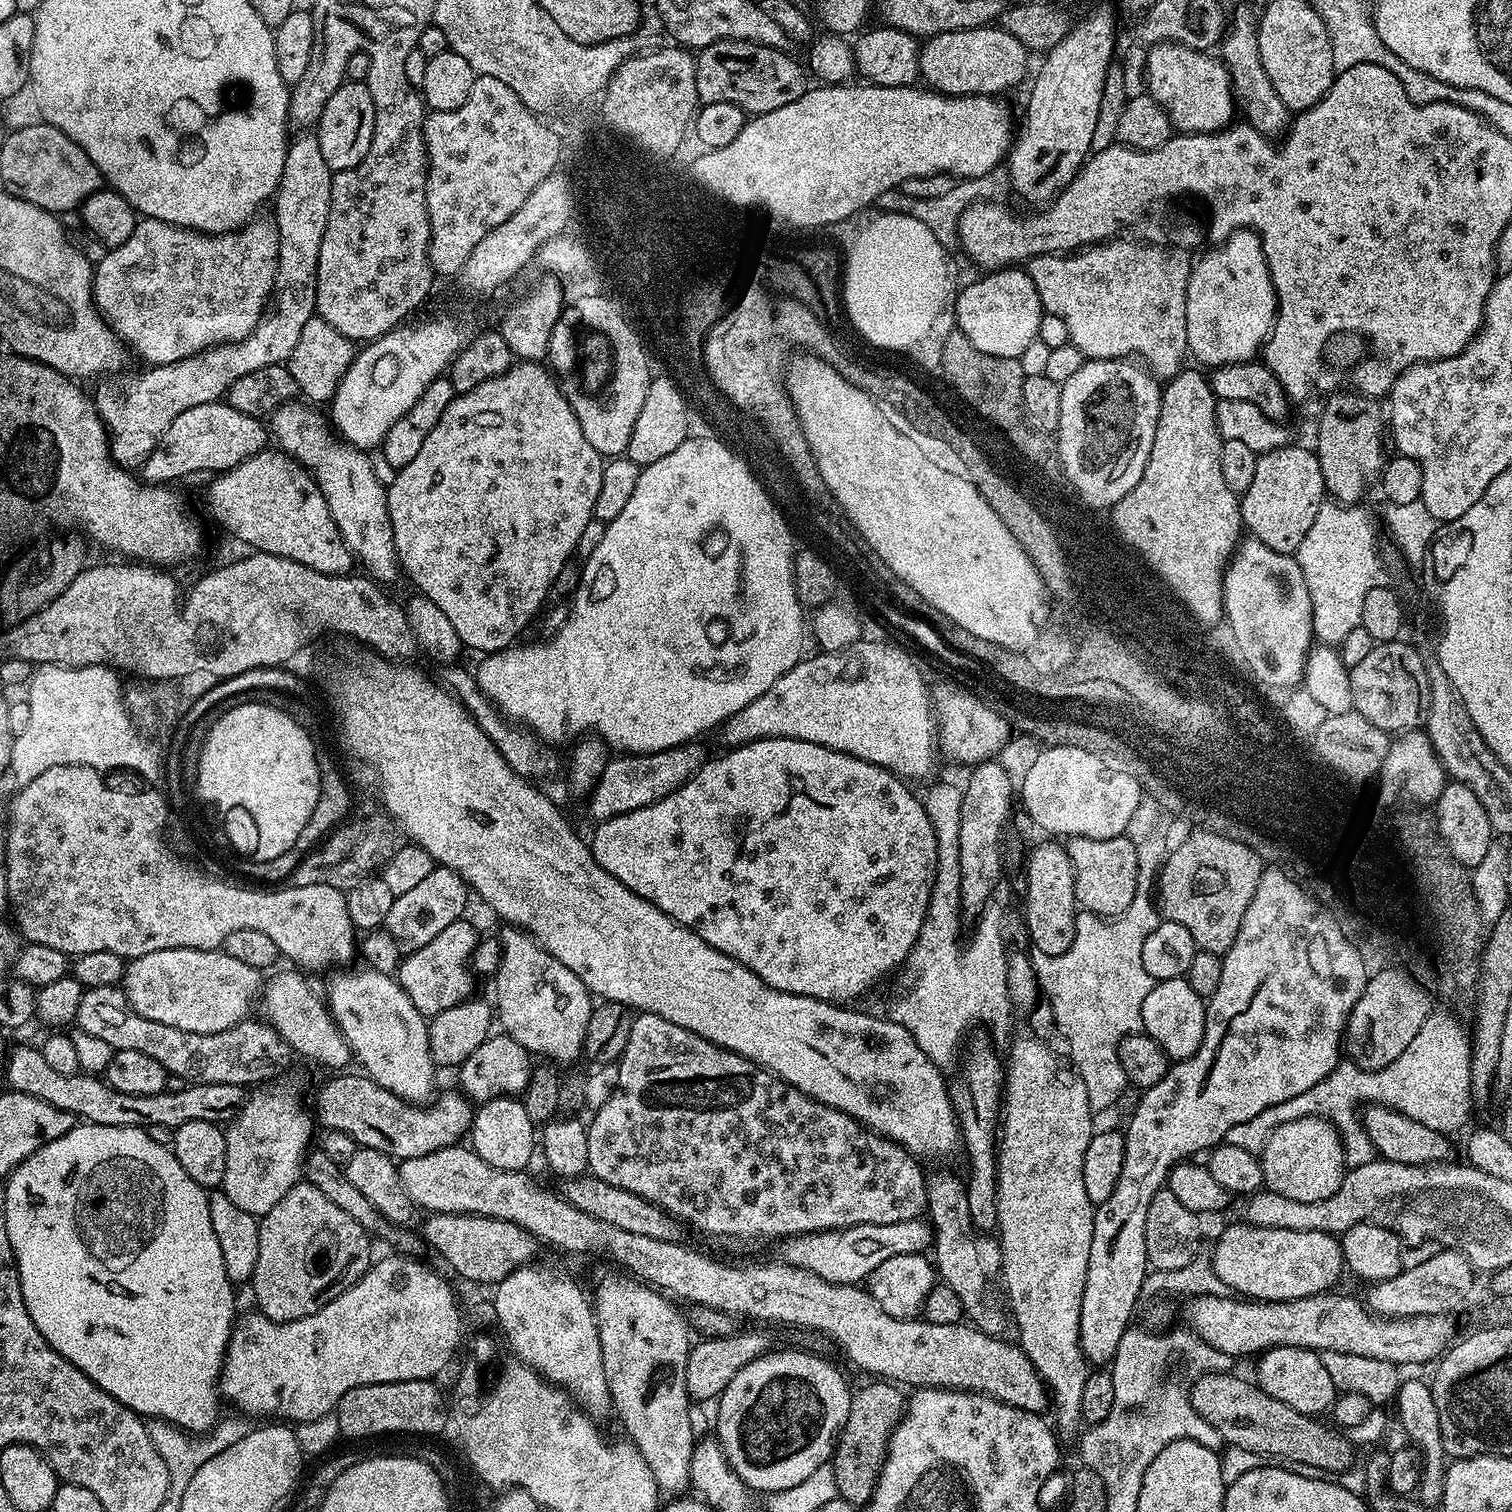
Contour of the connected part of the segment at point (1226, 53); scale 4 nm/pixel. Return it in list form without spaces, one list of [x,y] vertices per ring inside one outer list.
[[[1244,4],[1238,5],[1230,12],[1230,30],[1225,31],[1218,45],[1218,56],[1228,69],[1235,101],[1238,103],[1239,111],[1244,111],[1243,119],[1263,136],[1276,138],[1289,127],[1290,109],[1286,102],[1282,102],[1282,98],[1278,98],[1278,90],[1274,90],[1270,77],[1266,75],[1266,66],[1262,66],[1262,54],[1258,54],[1256,37],[1257,23],[1258,16],[1255,11],[1252,13]]]

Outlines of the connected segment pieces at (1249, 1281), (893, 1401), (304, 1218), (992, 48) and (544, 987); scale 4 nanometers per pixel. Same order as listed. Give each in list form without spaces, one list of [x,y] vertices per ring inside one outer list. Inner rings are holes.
[[[1237,1222],[1217,1238],[1216,1248],[1213,1247],[1211,1253],[1214,1274],[1218,1274],[1225,1289],[1253,1301],[1291,1301],[1320,1293],[1331,1293],[1337,1287],[1335,1284],[1339,1282],[1340,1275],[1345,1275],[1346,1272],[1340,1241],[1330,1232],[1263,1228]]]
[[[868,1382],[872,1384],[864,1384],[860,1389],[855,1389],[852,1392],[852,1401],[850,1402],[850,1414],[846,1418],[846,1422],[844,1423],[843,1428],[840,1429],[835,1445],[832,1449],[832,1454],[830,1457],[830,1463],[833,1466],[834,1470],[834,1481],[837,1487],[836,1495],[841,1500],[845,1500],[846,1502],[850,1502],[851,1504],[857,1506],[863,1506],[870,1502],[870,1498],[874,1494],[874,1490],[876,1489],[876,1483],[878,1482],[878,1478],[880,1477],[880,1471],[882,1470],[882,1466],[884,1465],[884,1455],[888,1453],[888,1439],[892,1437],[892,1431],[896,1429],[896,1425],[899,1424],[901,1416],[904,1415],[904,1410],[906,1407],[906,1396],[905,1393],[900,1393],[901,1389],[897,1387],[895,1383],[892,1382]]]
[[[297,1181],[268,1213],[259,1217],[259,1221],[258,1262],[254,1265],[250,1289],[256,1295],[258,1311],[279,1324],[294,1322],[322,1310],[322,1306],[338,1298],[342,1290],[354,1286],[374,1263],[370,1234],[308,1181]]]
[[[999,26],[954,30],[923,41],[920,76],[929,89],[945,96],[996,96],[1023,82],[1028,57],[1030,52],[1024,44]]]
[[[511,926],[499,933],[501,960],[494,981],[496,1000],[494,1012],[503,1031],[521,1044],[533,1057],[557,1065],[572,1064],[581,1059],[586,1038],[586,1026],[594,1007],[594,997],[574,970],[566,970],[537,944],[527,932]]]

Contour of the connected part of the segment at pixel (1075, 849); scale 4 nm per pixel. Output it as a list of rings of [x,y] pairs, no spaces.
[[[1127,834],[1101,840],[1073,836],[1066,847],[1072,863],[1076,902],[1083,911],[1094,912],[1101,918],[1111,918],[1130,906],[1136,893],[1138,858],[1135,856],[1135,844]]]

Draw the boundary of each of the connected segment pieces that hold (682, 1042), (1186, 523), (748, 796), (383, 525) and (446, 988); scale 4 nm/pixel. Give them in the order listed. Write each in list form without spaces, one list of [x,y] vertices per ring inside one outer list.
[[[661,1023],[660,1036],[652,1040],[652,1056],[660,1060],[656,1072],[643,1072],[642,1069],[624,1068],[620,1073],[620,1082],[616,1092],[606,1102],[606,1106],[595,1109],[596,1116],[587,1125],[589,1137],[600,1143],[600,1152],[604,1155],[604,1168],[593,1163],[591,1175],[603,1176],[619,1188],[636,1186],[639,1180],[652,1180],[656,1176],[657,1188],[643,1189],[642,1195],[652,1204],[657,1204],[663,1212],[676,1217],[677,1221],[693,1224],[712,1236],[780,1236],[787,1238],[810,1232],[828,1232],[832,1228],[849,1228],[859,1224],[889,1224],[906,1222],[925,1215],[928,1206],[928,1186],[926,1172],[920,1169],[917,1157],[912,1156],[900,1144],[885,1140],[883,1136],[868,1131],[864,1125],[852,1116],[834,1110],[825,1104],[811,1100],[797,1088],[789,1088],[783,1080],[772,1072],[760,1068],[752,1060],[742,1058],[730,1050],[711,1044],[706,1038],[686,1030],[682,1026]]]
[[[1185,367],[1178,375],[1171,377],[1163,385],[1160,393],[1160,413],[1158,414],[1158,426],[1154,434],[1154,446],[1150,450],[1150,458],[1146,462],[1146,470],[1142,470],[1142,478],[1134,486],[1134,490],[1130,490],[1130,494],[1126,494],[1111,509],[1110,515],[1116,523],[1115,531],[1118,536],[1128,536],[1128,540],[1132,540],[1132,544],[1136,544],[1136,548],[1148,552],[1148,560],[1152,560],[1152,564],[1156,564],[1156,568],[1160,568],[1160,572],[1164,572],[1164,576],[1168,576],[1168,580],[1172,580],[1172,584],[1176,584],[1176,588],[1180,588],[1184,592],[1184,596],[1188,599],[1188,605],[1196,608],[1196,612],[1200,616],[1204,616],[1204,620],[1208,620],[1213,626],[1216,626],[1225,619],[1224,615],[1224,570],[1228,567],[1228,561],[1232,559],[1232,553],[1236,551],[1242,539],[1242,521],[1240,518],[1240,501],[1237,493],[1230,490],[1230,486],[1226,486],[1226,482],[1222,478],[1222,466],[1220,465],[1220,431],[1216,425],[1216,402],[1217,397],[1212,392],[1209,384],[1209,377],[1195,367]]]
[[[772,736],[768,740],[755,740],[723,754],[725,756],[721,760],[709,759],[701,764],[700,769],[684,785],[666,794],[666,798],[597,823],[592,840],[590,836],[594,858],[602,870],[614,874],[614,878],[634,890],[634,894],[658,906],[658,910],[714,946],[714,950],[742,962],[742,966],[758,974],[758,978],[762,978],[771,988],[815,1000],[852,1002],[848,1000],[870,991],[887,972],[894,971],[899,964],[901,967],[907,961],[918,938],[918,930],[922,930],[936,877],[936,839],[934,826],[930,826],[930,818],[921,797],[915,796],[908,789],[911,787],[893,772],[847,756],[845,752],[830,750],[805,740]]]
[[[293,401],[284,404],[270,418],[270,430],[279,449],[308,469],[330,506],[331,516],[344,544],[365,573],[377,582],[398,576],[394,530],[390,526],[388,493],[375,474],[373,457],[363,449],[334,440],[327,417],[311,405]]]
[[[464,918],[455,920],[446,926],[446,930],[442,930],[442,934],[438,934],[438,938],[434,938],[434,942],[422,946],[422,950],[407,953],[400,964],[400,986],[406,990],[410,1002],[414,1002],[414,1006],[426,1018],[442,1014],[442,1010],[450,1010],[450,1006],[461,1004],[473,995],[474,976],[469,964],[478,943],[478,935],[466,921]]]

